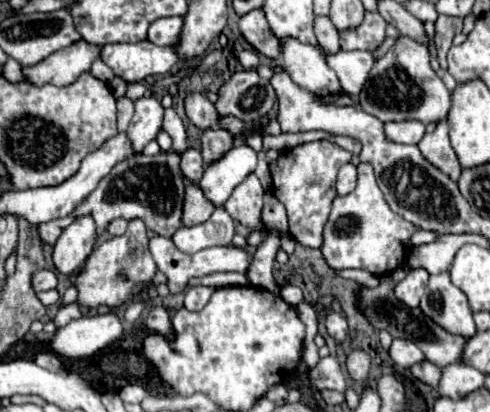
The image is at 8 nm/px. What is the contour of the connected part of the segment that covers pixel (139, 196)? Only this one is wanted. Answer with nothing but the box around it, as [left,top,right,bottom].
[38,153,184,245]

